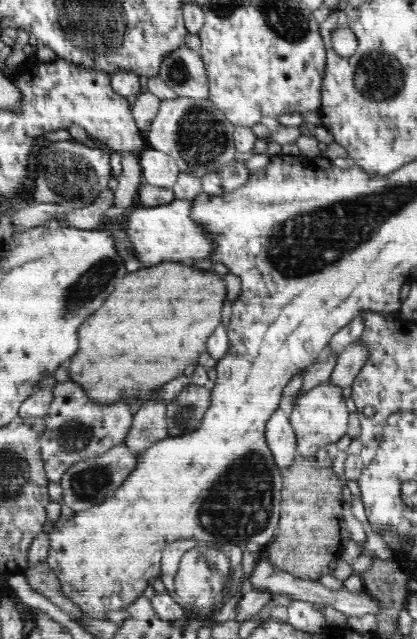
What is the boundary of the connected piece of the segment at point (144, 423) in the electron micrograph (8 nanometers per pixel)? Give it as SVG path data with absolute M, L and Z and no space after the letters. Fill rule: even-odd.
M163 399L144 402L134 415L132 428L124 437L124 443L135 453L143 454L154 443L168 437L166 422L167 403Z

